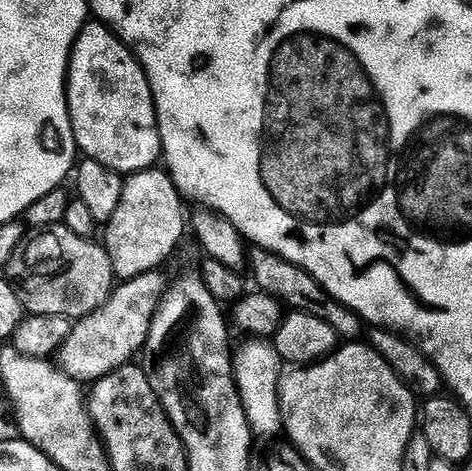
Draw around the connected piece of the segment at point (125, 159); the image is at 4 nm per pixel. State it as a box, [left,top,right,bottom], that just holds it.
[67,19,163,175]

